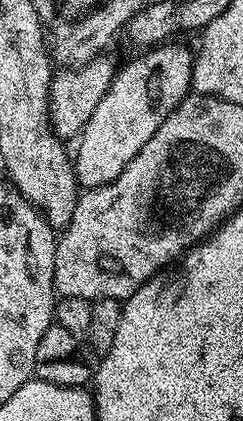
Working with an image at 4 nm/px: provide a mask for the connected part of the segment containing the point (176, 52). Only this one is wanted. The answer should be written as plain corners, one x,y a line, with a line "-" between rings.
166,42
142,51
130,64
122,63
118,67
113,85
103,94
99,106
95,106
95,114
91,114
76,141
75,171
82,189
115,182
131,158
147,146
151,134
155,134
179,102
190,95
195,56
183,45
173,43
177,42

